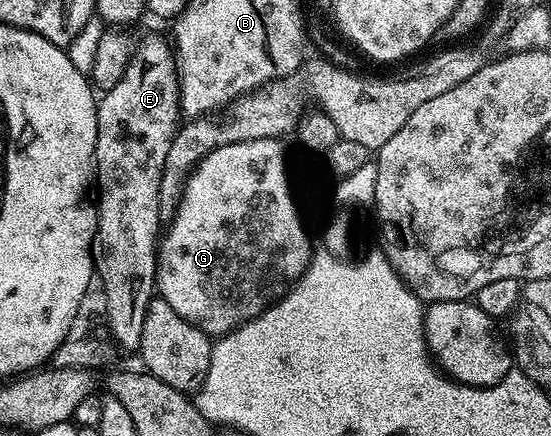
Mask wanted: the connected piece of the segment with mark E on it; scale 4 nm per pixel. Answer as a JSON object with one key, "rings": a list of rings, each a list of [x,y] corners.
{"rings":[[[149,35],[132,48],[129,64],[119,77],[115,89],[104,92],[97,105],[97,148],[95,164],[95,206],[97,208],[97,235],[93,238],[93,261],[98,278],[107,295],[104,318],[109,319],[108,333],[121,349],[138,348],[141,342],[142,318],[150,299],[155,295],[157,281],[157,248],[163,231],[160,215],[160,179],[168,149],[175,138],[182,118],[181,78],[177,75],[175,47],[168,38]]]}

